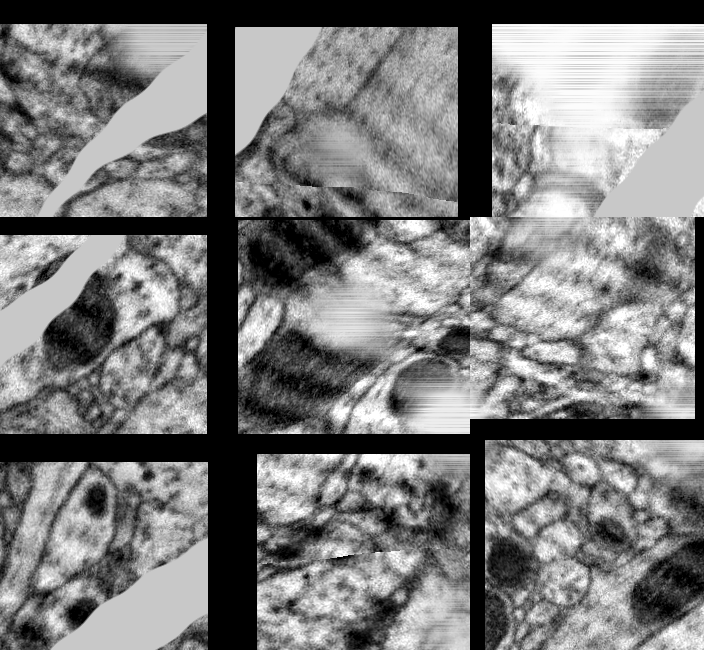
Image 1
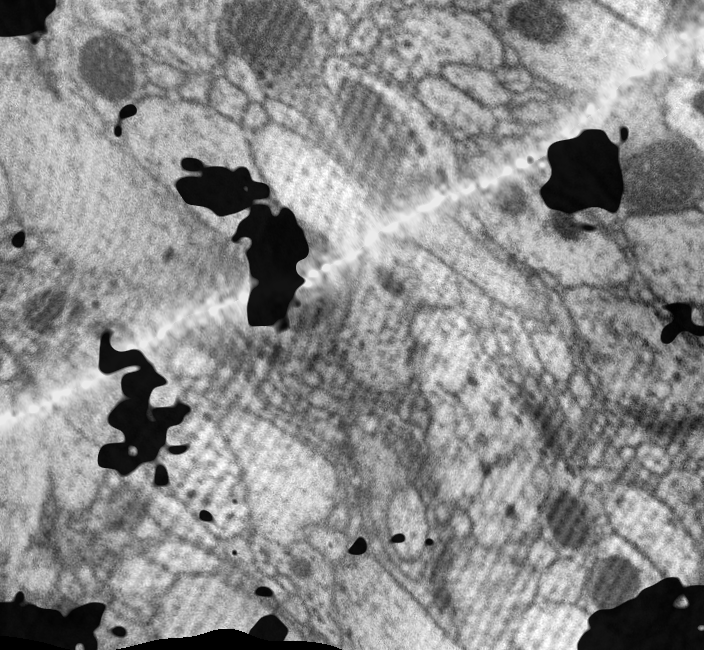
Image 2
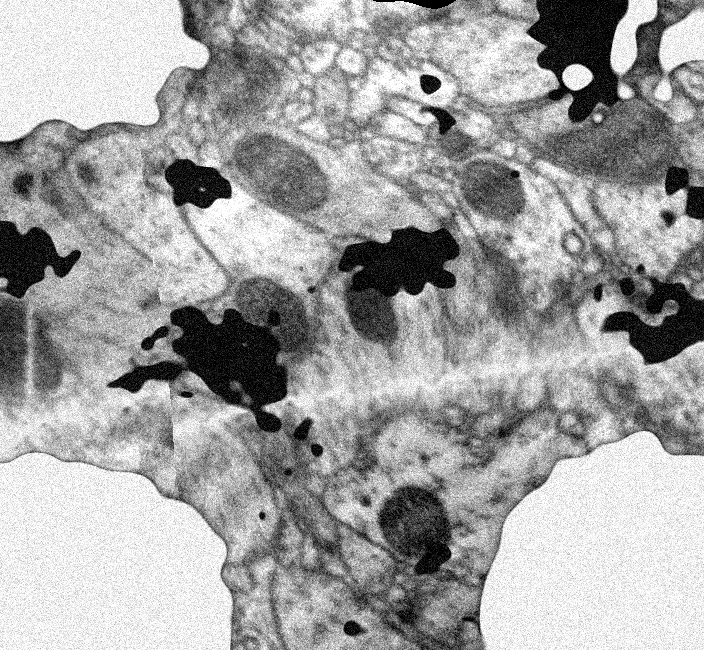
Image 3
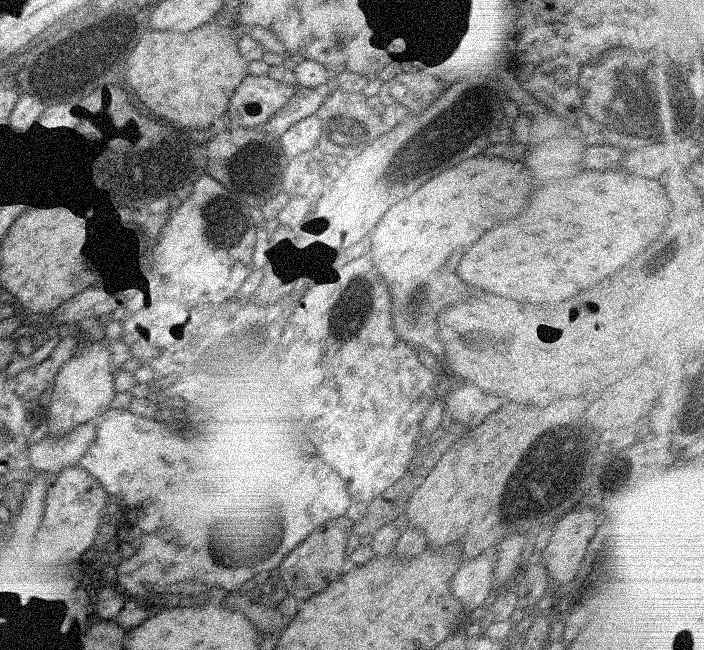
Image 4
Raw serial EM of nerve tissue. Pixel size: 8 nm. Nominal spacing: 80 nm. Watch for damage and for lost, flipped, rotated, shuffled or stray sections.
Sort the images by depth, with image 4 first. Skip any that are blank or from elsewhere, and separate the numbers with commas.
4, 1, 3, 2

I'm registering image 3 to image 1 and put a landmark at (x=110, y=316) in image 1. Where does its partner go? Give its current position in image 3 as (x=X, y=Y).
(x=386, y=521)

